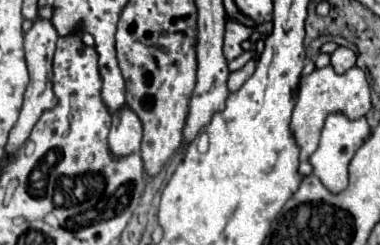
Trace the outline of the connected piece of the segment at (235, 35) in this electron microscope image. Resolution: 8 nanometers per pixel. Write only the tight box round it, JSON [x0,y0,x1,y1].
[224,21,252,61]

